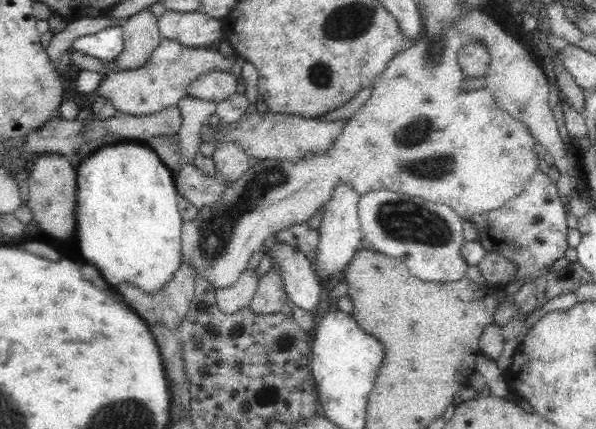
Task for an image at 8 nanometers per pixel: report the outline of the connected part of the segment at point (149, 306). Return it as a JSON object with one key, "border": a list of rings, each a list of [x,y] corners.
{"border":[[[181,255],[181,263],[171,279],[157,291],[153,291],[151,294],[147,294],[137,285],[129,282],[121,282],[117,285],[119,287],[119,293],[125,297],[125,303],[129,305],[129,308],[134,309],[135,313],[139,314],[148,324],[151,323],[164,323],[171,330],[175,331],[177,325],[183,321],[185,313],[189,311],[189,303],[194,297],[196,269],[192,265],[187,265],[184,260],[184,255]]]}

